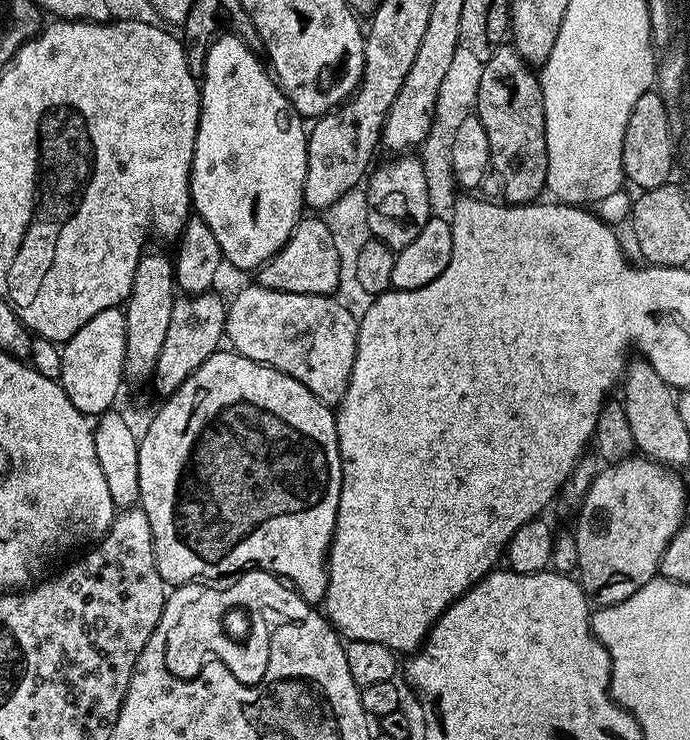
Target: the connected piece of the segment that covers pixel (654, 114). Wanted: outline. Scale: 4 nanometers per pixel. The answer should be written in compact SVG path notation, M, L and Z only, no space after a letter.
M649 90L642 94L642 98L638 98L638 102L634 102L622 142L622 166L629 185L637 184L637 189L647 190L669 183L674 143L669 115L669 106L664 104L656 90Z

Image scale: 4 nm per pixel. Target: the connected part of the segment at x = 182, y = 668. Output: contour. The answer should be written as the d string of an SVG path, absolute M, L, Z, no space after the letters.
M192 581L189 584L177 585L165 597L162 618L159 619L154 634L164 640L160 648L164 648L164 672L168 672L168 676L204 676L204 668L208 668L207 660L212 654L210 646L218 643L224 634L223 612L216 609L213 589L207 583Z

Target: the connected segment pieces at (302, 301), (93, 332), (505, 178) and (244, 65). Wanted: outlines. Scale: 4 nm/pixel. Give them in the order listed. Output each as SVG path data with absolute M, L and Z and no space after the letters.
M259 282L248 284L233 300L229 299L224 314L224 334L231 351L259 364L268 364L282 374L302 382L323 404L339 405L348 385L356 353L357 317L344 304L332 300L331 295L311 296L297 292L283 292L264 288Z
M111 308L102 314L94 314L82 330L78 330L69 340L63 341L60 348L60 378L59 385L64 393L74 402L81 414L89 418L99 418L109 411L120 392L120 383L125 383L124 355L126 354L126 318L120 308Z
M497 47L490 59L484 61L482 80L478 87L478 96L474 115L480 119L490 138L491 175L496 175L500 183L499 199L505 205L531 204L541 199L540 191L545 191L548 183L548 151L546 150L546 122L544 121L544 91L540 88L539 75L530 67L527 60L520 57L515 47Z
M221 35L208 49L200 84L200 121L192 159L191 207L214 230L225 261L242 271L267 264L292 236L305 211L304 183L308 173L306 124L288 101L273 73L236 36Z

